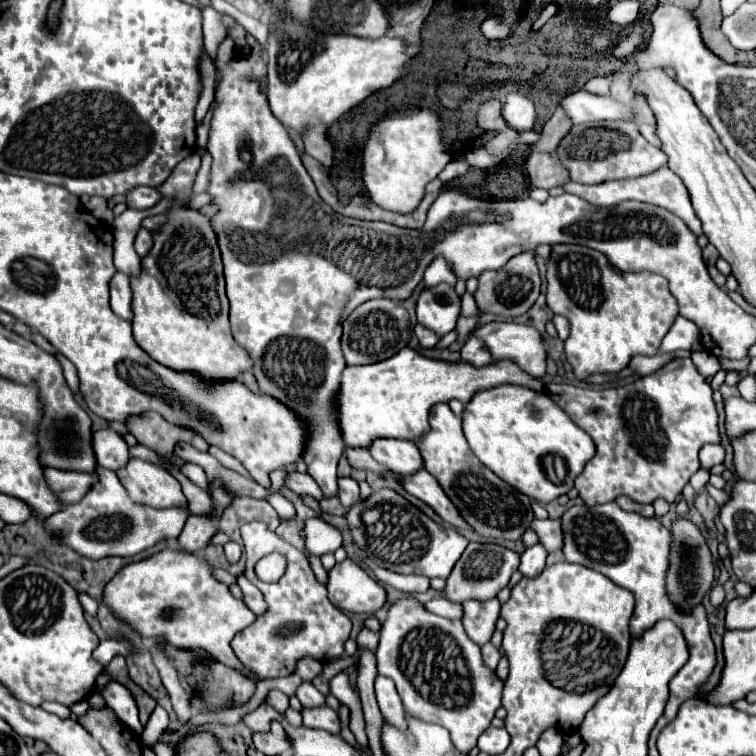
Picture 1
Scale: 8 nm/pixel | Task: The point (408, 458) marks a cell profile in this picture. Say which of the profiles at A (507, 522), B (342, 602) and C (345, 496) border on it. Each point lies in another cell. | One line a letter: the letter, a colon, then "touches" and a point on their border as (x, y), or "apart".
A: touches (420, 454)
B: apart
C: apart

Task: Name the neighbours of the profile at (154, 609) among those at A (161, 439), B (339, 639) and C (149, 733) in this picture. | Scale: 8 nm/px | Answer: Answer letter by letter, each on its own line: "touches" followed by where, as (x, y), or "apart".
A: apart
B: touches (236, 655)
C: apart

